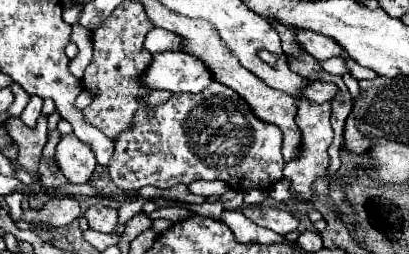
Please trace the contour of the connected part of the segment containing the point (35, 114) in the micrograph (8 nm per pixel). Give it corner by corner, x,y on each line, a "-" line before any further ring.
34,95
34,97
30,97
30,101
28,101
28,105
26,105
26,109
22,111
22,115
20,115
20,119
28,125
28,127
34,127
36,125
36,119
40,117
40,113
42,113
42,99
38,99
38,95

